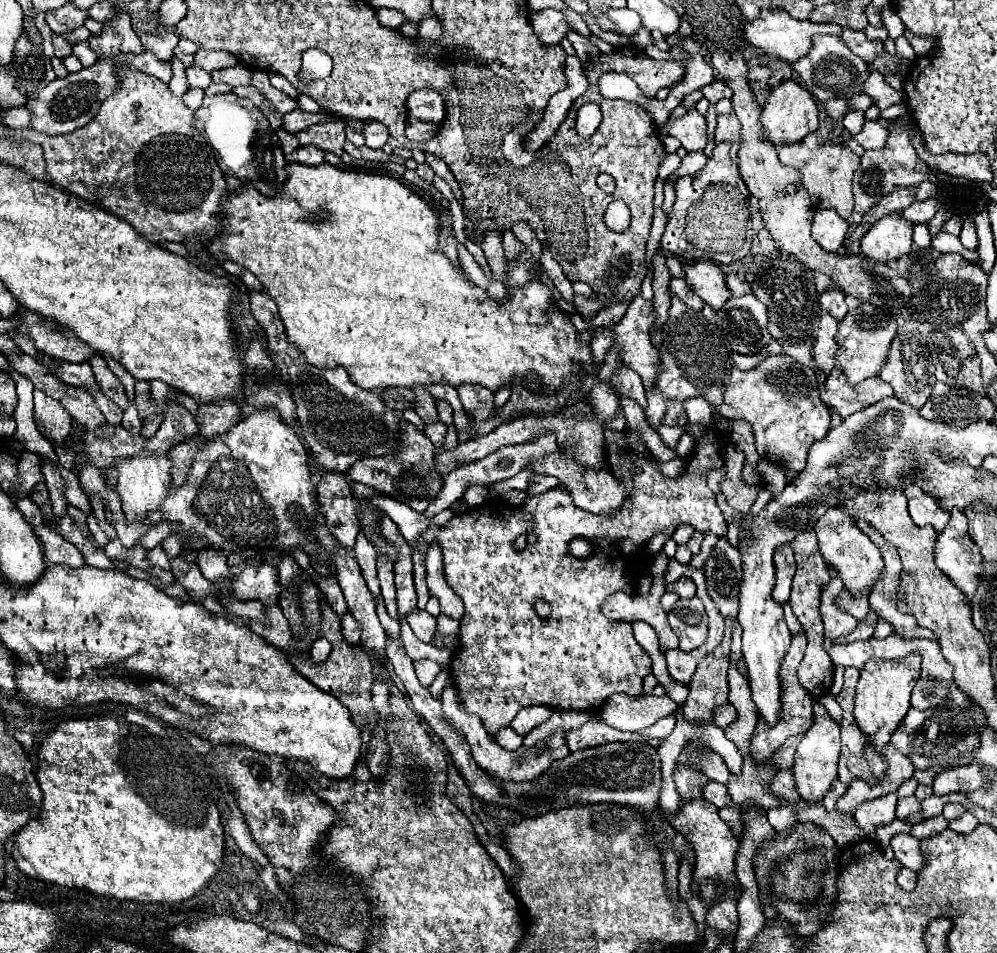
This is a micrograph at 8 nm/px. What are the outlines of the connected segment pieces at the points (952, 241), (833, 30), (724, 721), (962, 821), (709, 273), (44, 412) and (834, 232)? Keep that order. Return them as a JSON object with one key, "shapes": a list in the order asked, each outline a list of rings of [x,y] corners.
{"shapes":[[[[939,231],[939,233],[933,237],[931,247],[933,247],[937,253],[947,253],[947,251],[957,251],[957,253],[961,253],[961,255],[965,253],[965,247],[961,245],[959,237],[949,235],[949,233],[945,233],[945,231]]],[[[775,9],[775,11],[767,11],[765,15],[761,15],[759,19],[751,21],[745,25],[745,37],[751,45],[763,49],[765,53],[773,53],[777,57],[781,57],[787,63],[795,63],[797,59],[801,59],[805,53],[809,53],[811,43],[813,43],[813,35],[819,33],[831,33],[831,35],[841,35],[841,27],[835,23],[813,23],[813,21],[799,21],[793,19],[785,9]]],[[[731,703],[713,709],[713,721],[721,729],[725,729],[727,725],[731,725],[735,719],[737,719],[737,711],[735,711],[735,707]]],[[[967,811],[963,817],[949,821],[949,829],[957,831],[957,833],[971,833],[977,825],[979,825],[979,821],[977,821],[977,819],[975,819],[975,815],[973,815],[973,813],[969,813],[969,811]]],[[[713,261],[685,263],[683,265],[687,285],[715,311],[723,307],[723,303],[731,297],[731,291],[725,283],[723,269]]],[[[35,391],[35,417],[51,441],[65,441],[71,433],[71,417],[61,409],[61,401],[53,401],[53,397],[41,391]]],[[[833,209],[815,211],[815,217],[813,217],[813,239],[825,251],[835,253],[841,247],[847,229],[849,229],[847,221],[843,221],[843,217],[839,217],[837,211],[833,211]]]]}

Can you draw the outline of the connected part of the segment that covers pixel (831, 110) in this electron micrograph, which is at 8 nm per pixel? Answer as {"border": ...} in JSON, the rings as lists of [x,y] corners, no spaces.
{"border":[[[829,99],[829,101],[825,101],[825,107],[827,107],[829,117],[835,121],[841,121],[845,117],[845,113],[851,111],[851,103],[847,99]]]}

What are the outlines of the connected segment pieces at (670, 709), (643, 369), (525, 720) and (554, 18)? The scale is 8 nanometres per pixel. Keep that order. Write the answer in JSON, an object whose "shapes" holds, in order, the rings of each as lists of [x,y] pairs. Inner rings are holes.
{"shapes":[[[[613,695],[597,715],[605,719],[607,725],[613,725],[621,731],[641,731],[653,725],[657,719],[675,713],[679,705],[669,699],[669,695]]],[[[637,295],[631,301],[623,319],[613,325],[613,331],[615,331],[613,341],[615,345],[621,345],[621,361],[641,375],[645,389],[653,389],[653,381],[657,381],[657,369],[661,365],[659,351],[649,341],[649,329],[653,327],[655,319],[657,319],[657,313],[653,313],[653,301],[647,301],[641,295]]],[[[539,705],[539,707],[525,707],[517,713],[515,721],[511,723],[511,729],[519,735],[527,735],[533,727],[545,723],[547,719],[551,717],[551,709],[545,707],[545,705]]],[[[543,9],[543,11],[533,13],[531,23],[533,23],[533,31],[537,33],[537,37],[543,45],[559,43],[571,29],[565,21],[565,15],[555,9]]]]}

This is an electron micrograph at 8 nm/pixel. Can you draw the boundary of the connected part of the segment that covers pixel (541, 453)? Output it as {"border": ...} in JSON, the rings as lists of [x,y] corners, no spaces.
{"border":[[[543,433],[543,435],[539,435],[539,437],[535,437],[533,441],[527,441],[527,443],[523,443],[523,445],[507,445],[507,447],[501,447],[501,449],[497,449],[495,453],[487,455],[485,459],[471,461],[471,463],[467,463],[467,465],[461,465],[461,467],[457,467],[455,471],[451,471],[451,473],[445,475],[445,485],[441,487],[441,493],[437,493],[437,497],[429,503],[429,509],[425,509],[423,515],[429,517],[429,519],[433,519],[435,513],[439,513],[439,511],[443,511],[443,509],[451,509],[451,505],[453,505],[455,501],[463,499],[465,491],[467,491],[471,485],[491,487],[491,485],[495,485],[495,483],[499,483],[499,481],[505,481],[505,479],[517,475],[527,463],[531,463],[531,461],[535,461],[535,459],[543,459],[545,455],[557,453],[557,451],[559,451],[559,447],[555,445],[553,433]]]}

